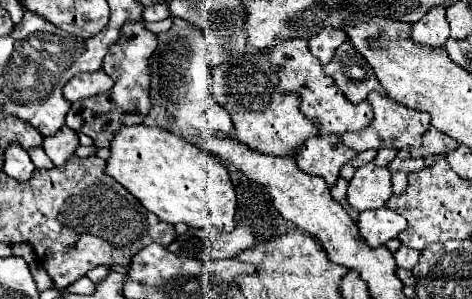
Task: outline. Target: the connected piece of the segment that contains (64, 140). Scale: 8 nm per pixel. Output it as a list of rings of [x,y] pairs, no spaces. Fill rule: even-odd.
[[[64,126],[64,128],[60,128],[60,132],[56,132],[56,136],[44,138],[44,146],[42,148],[44,148],[48,158],[56,166],[62,166],[74,154],[78,144],[80,144],[78,142],[78,134],[72,128]]]

